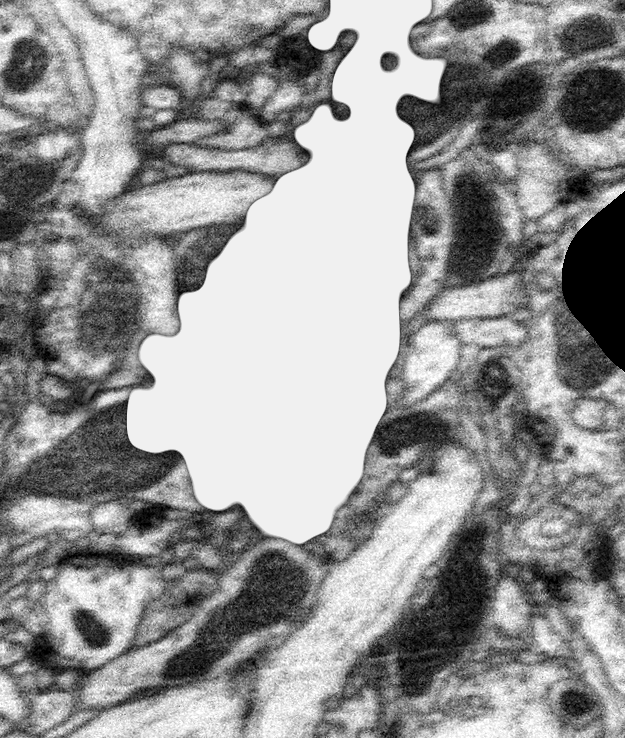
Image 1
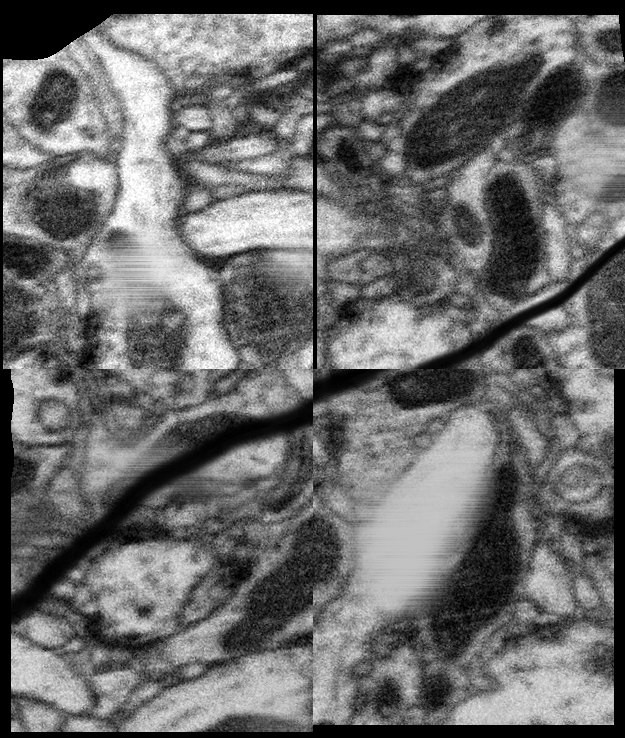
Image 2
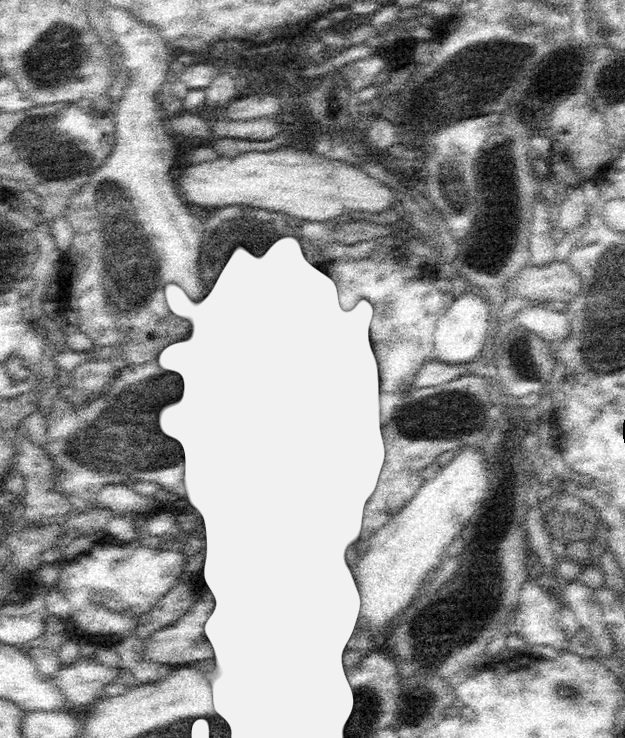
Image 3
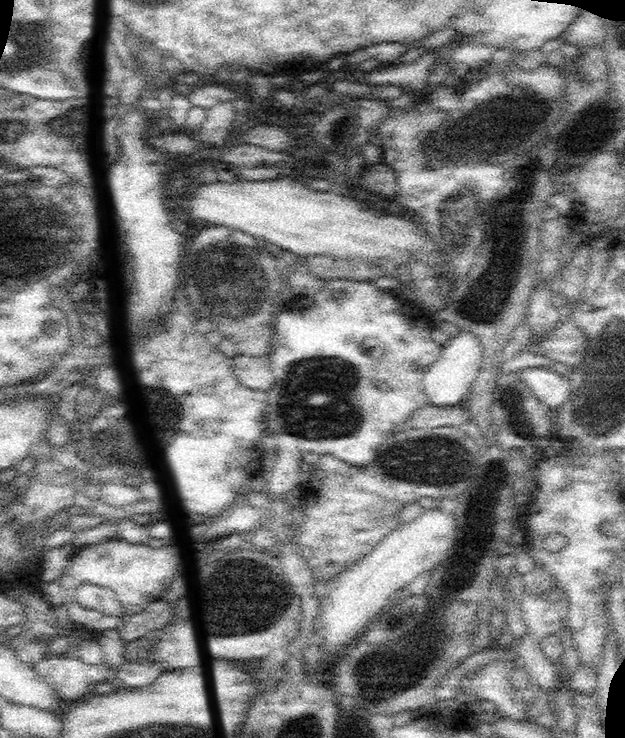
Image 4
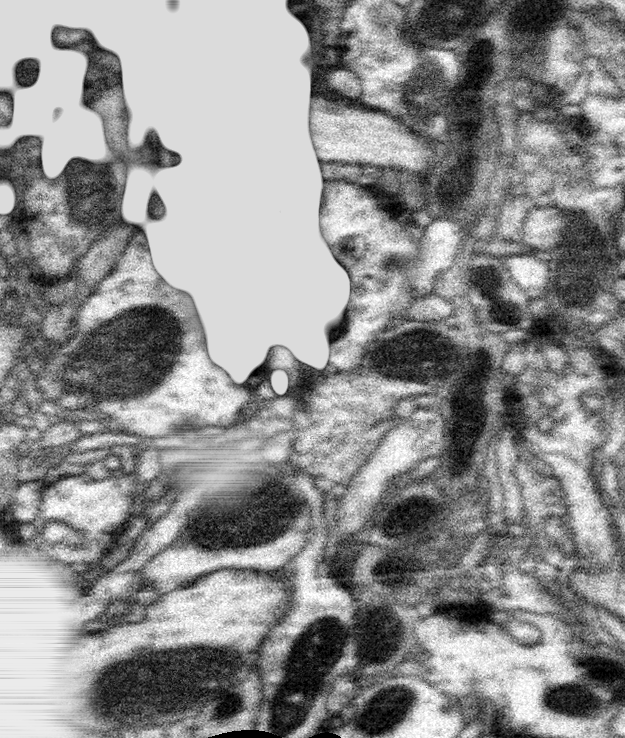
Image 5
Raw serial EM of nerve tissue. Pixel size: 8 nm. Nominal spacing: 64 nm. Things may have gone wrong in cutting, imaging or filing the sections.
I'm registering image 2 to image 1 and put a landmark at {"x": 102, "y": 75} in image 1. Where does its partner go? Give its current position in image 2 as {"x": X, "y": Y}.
{"x": 131, "y": 99}

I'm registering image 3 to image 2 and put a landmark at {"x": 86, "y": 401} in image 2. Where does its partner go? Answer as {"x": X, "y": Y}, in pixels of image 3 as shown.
{"x": 47, "y": 356}

